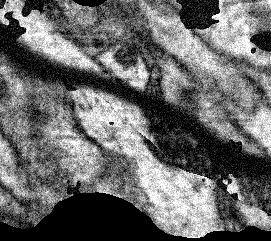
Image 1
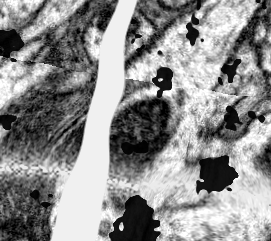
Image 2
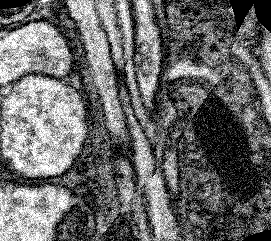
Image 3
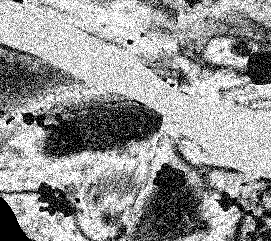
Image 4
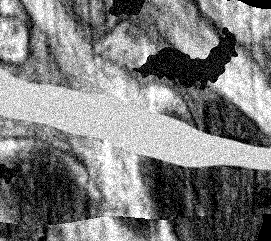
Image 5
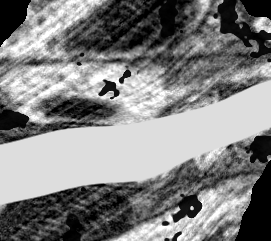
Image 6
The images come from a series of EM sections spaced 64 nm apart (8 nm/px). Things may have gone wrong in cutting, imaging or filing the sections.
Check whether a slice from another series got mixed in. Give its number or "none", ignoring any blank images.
3

